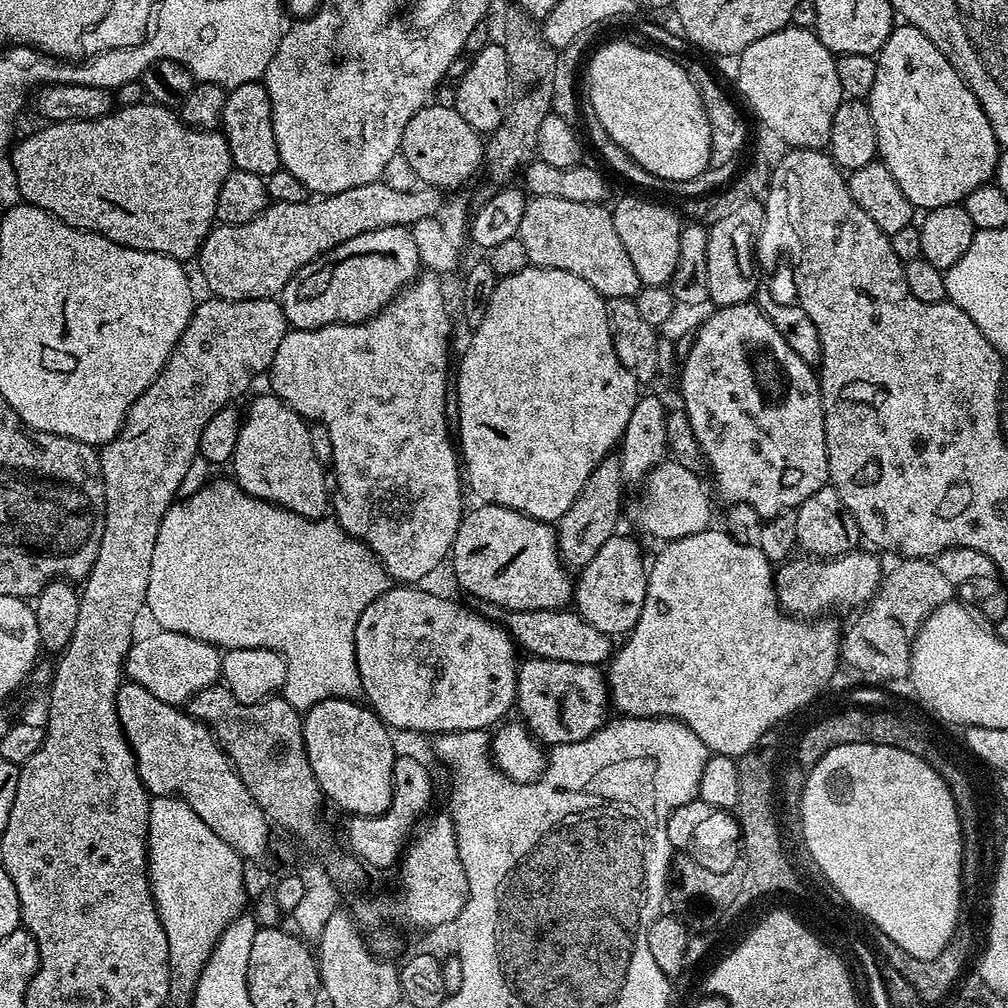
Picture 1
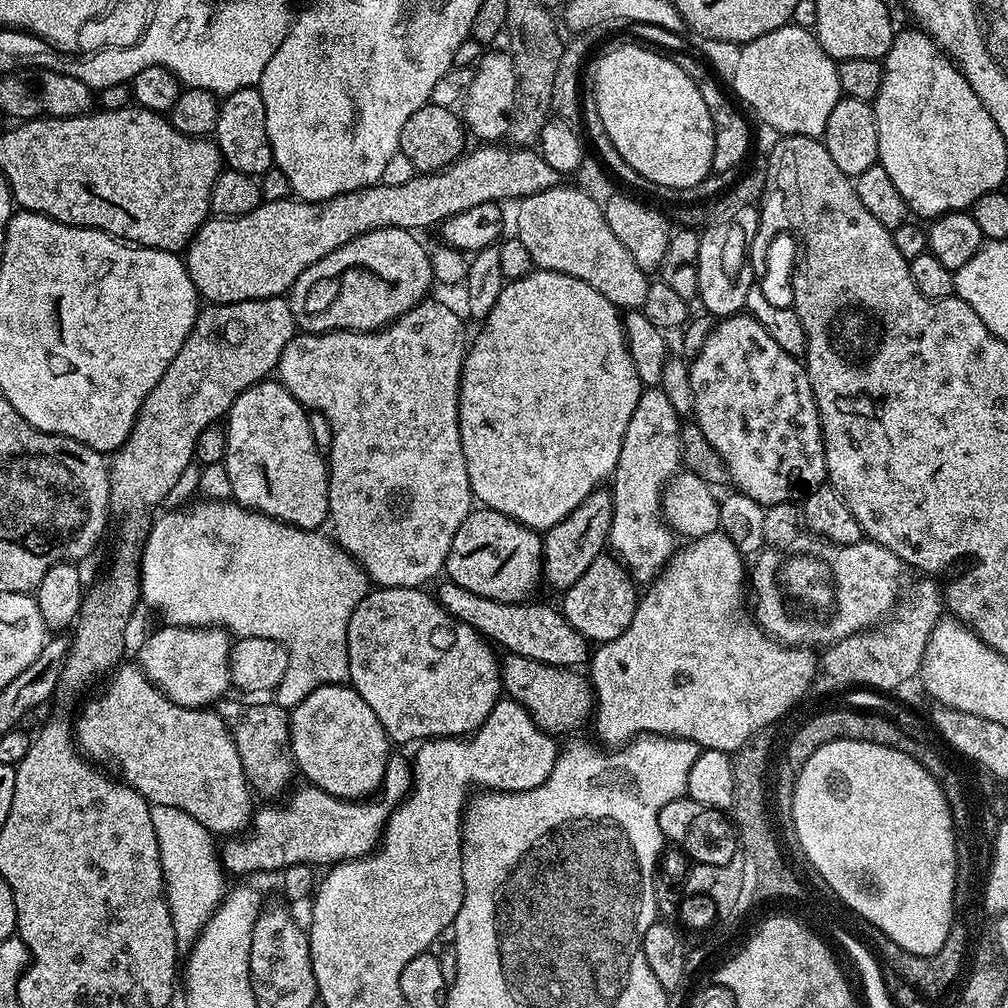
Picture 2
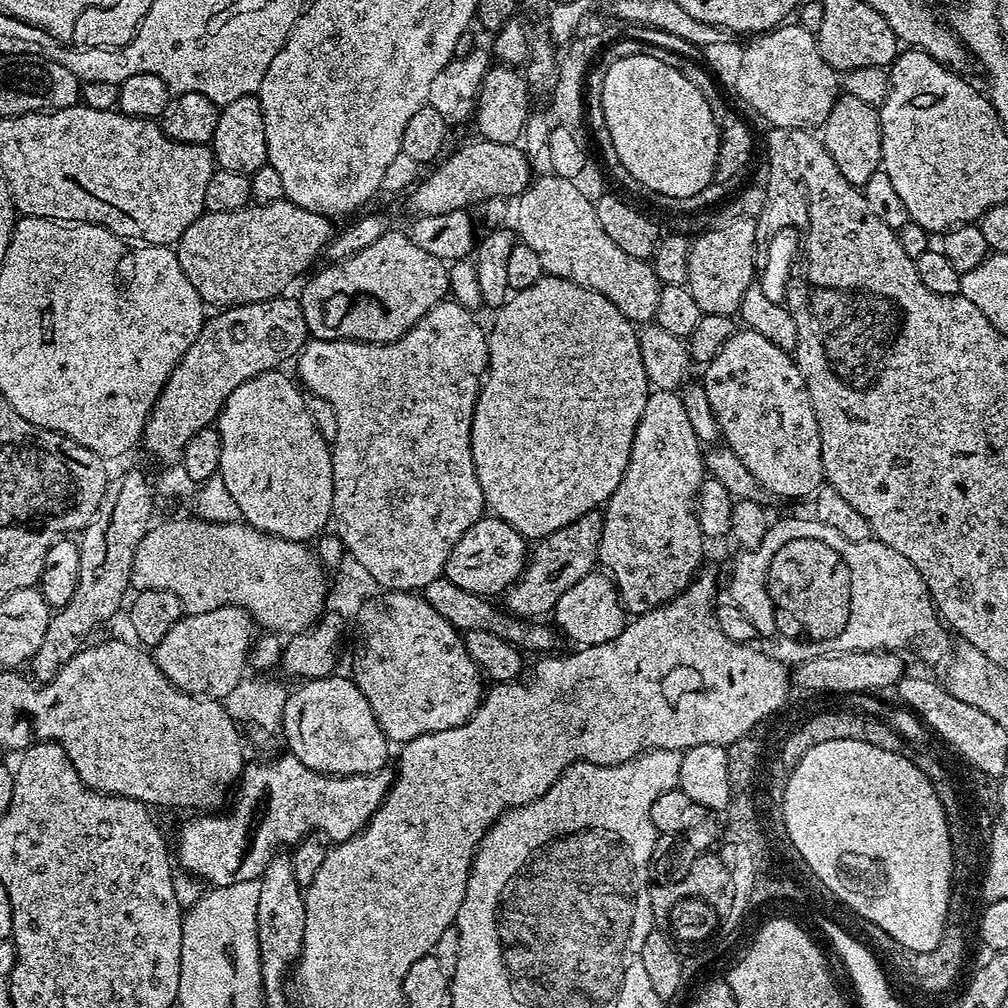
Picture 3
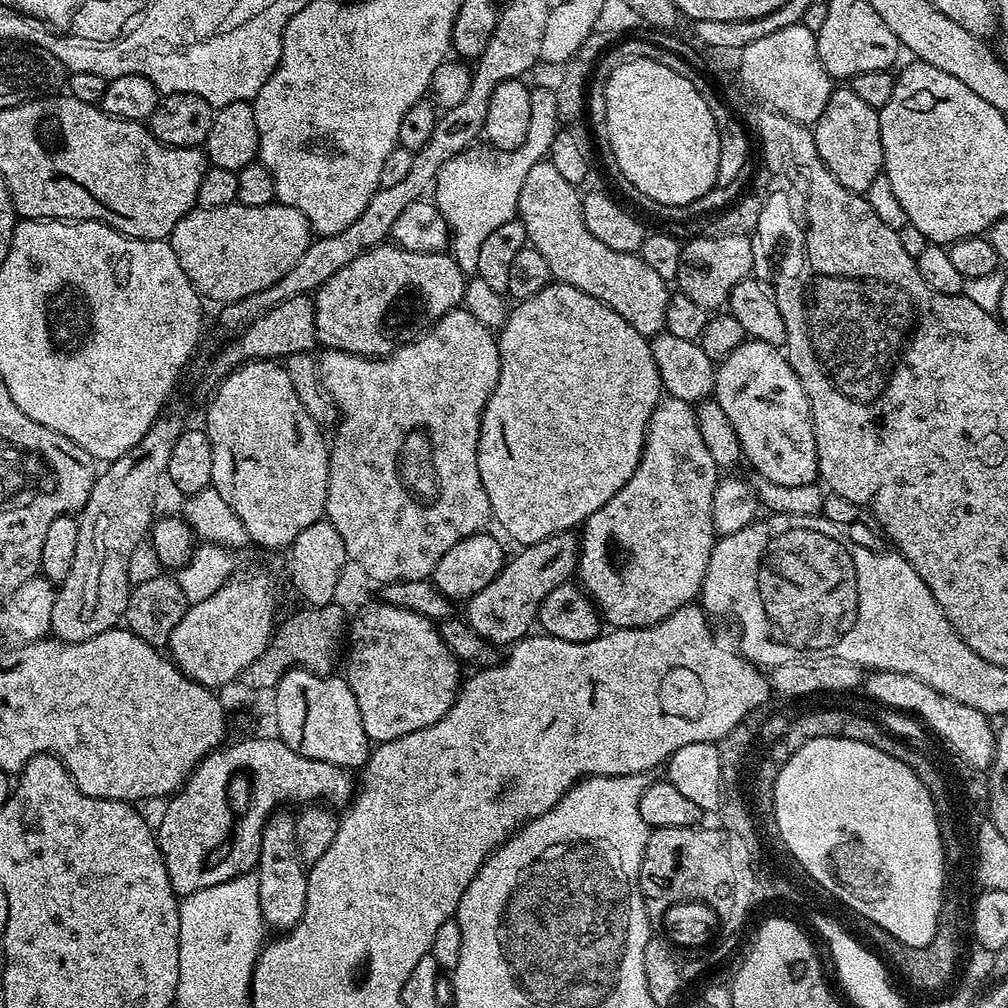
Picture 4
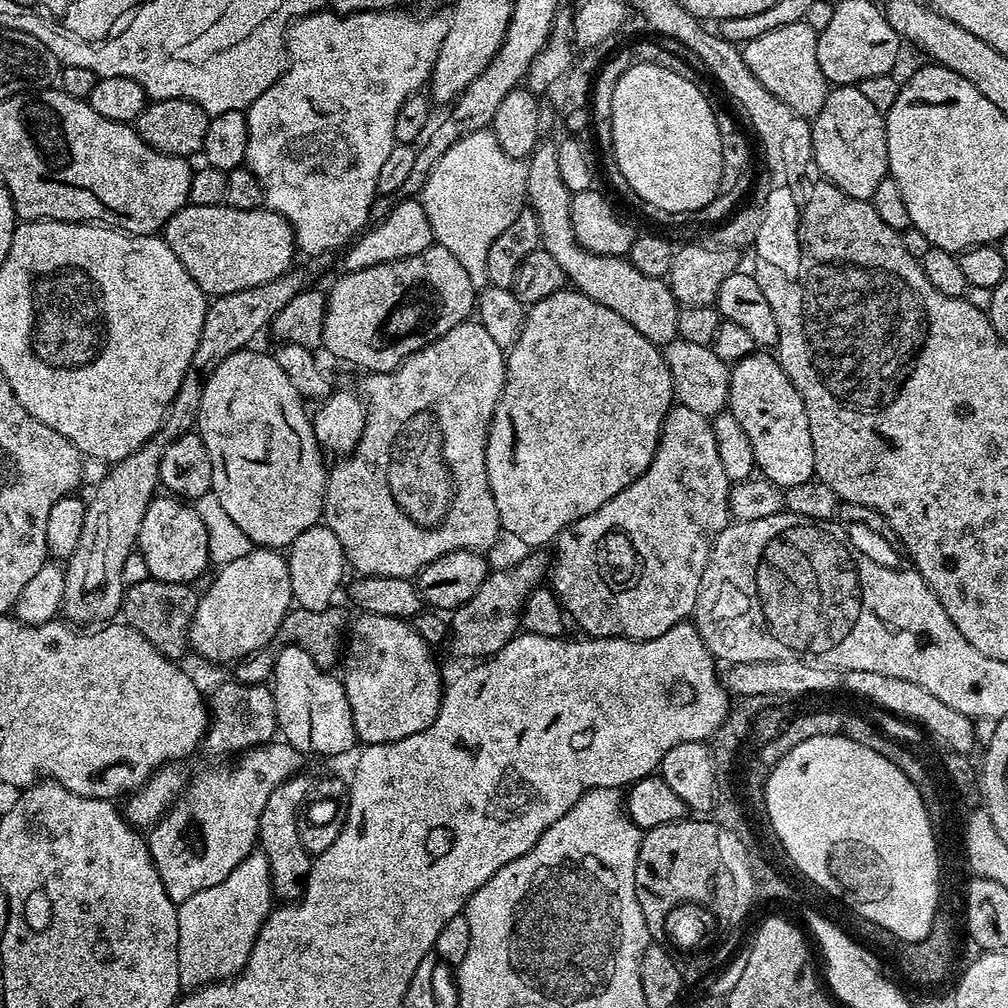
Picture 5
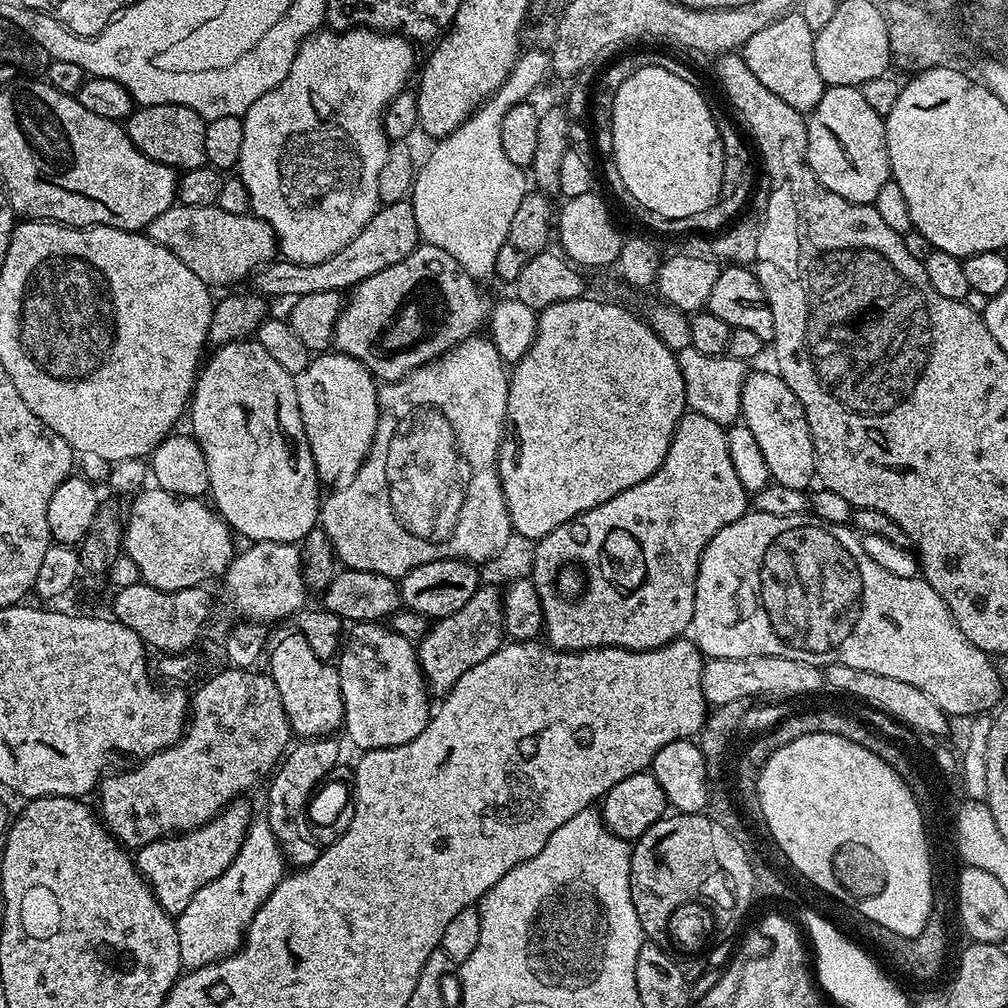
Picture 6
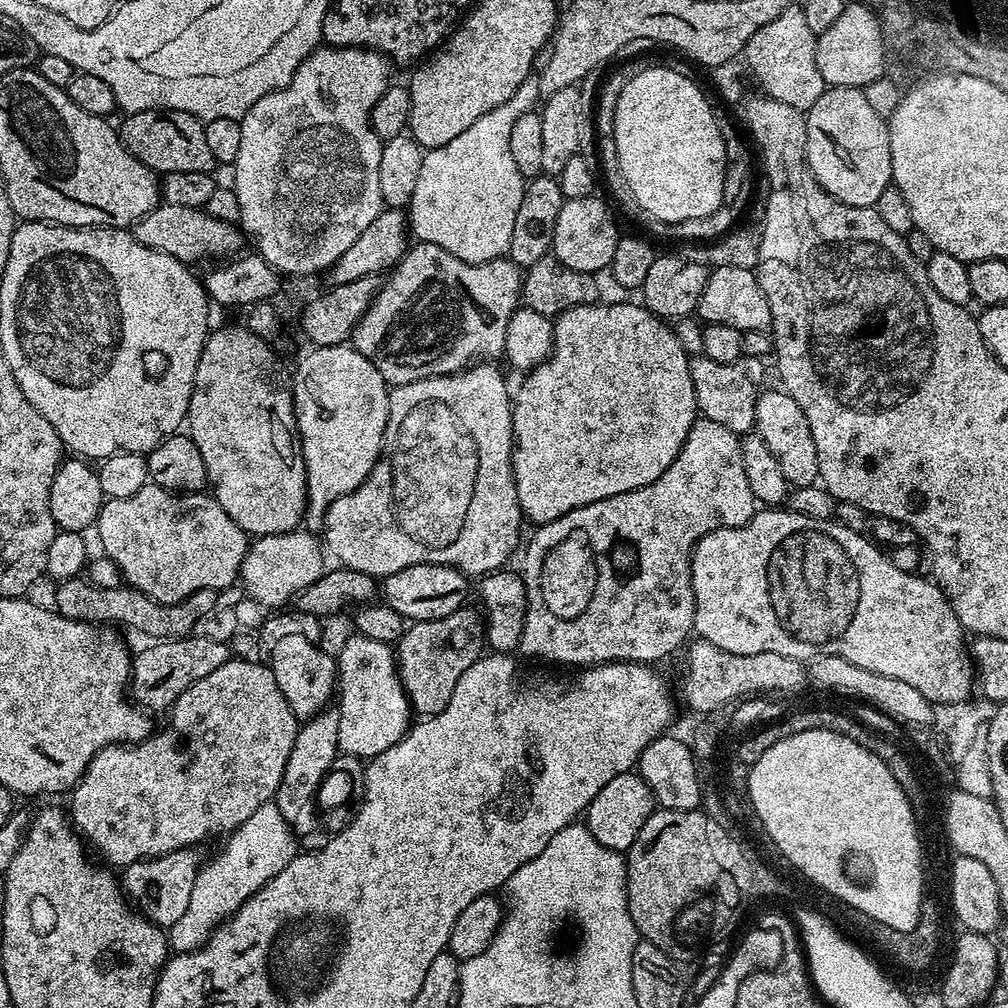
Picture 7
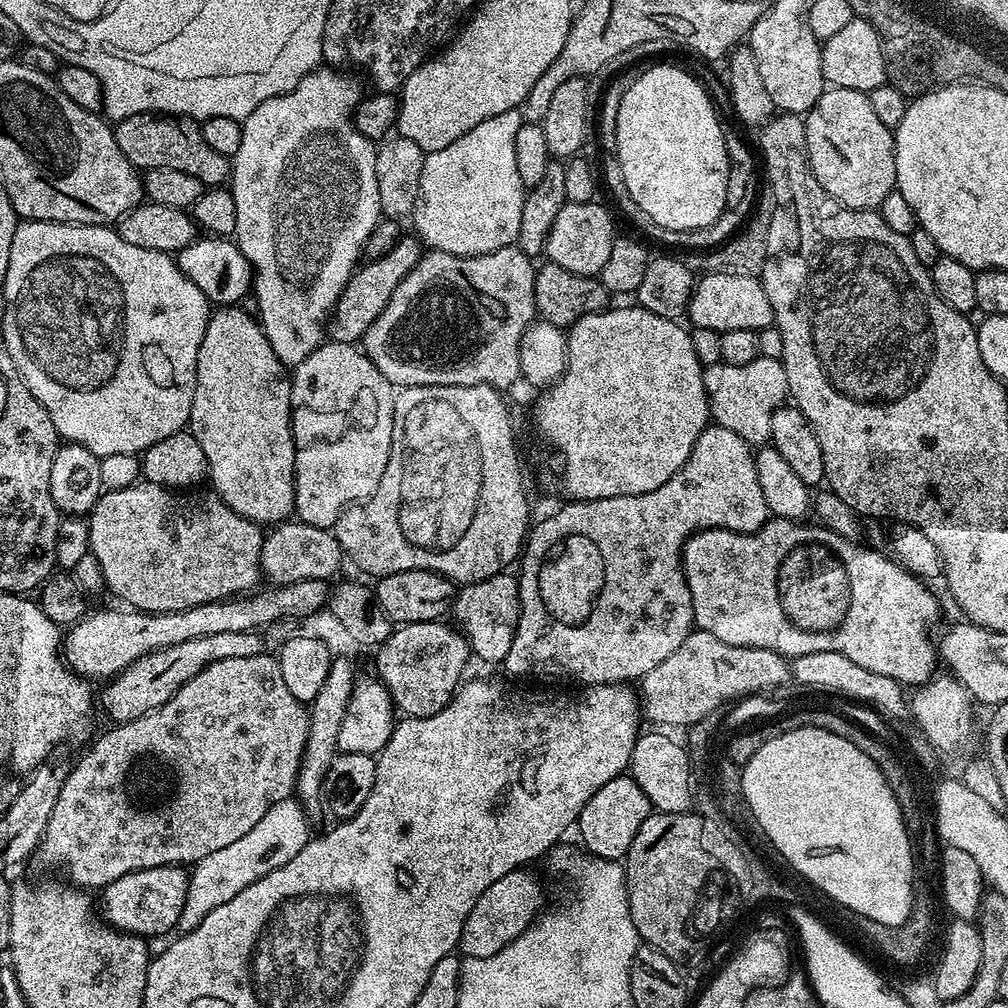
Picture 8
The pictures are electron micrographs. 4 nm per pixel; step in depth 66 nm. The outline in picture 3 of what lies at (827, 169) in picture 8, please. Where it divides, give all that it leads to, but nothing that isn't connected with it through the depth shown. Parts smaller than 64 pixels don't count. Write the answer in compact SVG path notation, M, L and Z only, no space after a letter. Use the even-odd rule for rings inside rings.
M843 94L837 96L822 126L822 139L826 150L830 150L830 158L834 158L838 170L842 170L842 178L846 178L846 182L862 186L870 182L870 174L881 171L880 114L877 109L866 106L866 102L859 98L850 98Z

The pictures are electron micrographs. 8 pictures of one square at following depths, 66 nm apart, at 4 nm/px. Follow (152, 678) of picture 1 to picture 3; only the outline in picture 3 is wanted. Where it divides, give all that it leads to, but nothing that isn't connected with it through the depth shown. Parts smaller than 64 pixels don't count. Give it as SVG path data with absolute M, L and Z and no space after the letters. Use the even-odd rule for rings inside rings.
M227 604L209 612L184 614L154 647L158 670L174 686L191 696L223 701L240 680L245 679L253 649L254 621L242 608Z

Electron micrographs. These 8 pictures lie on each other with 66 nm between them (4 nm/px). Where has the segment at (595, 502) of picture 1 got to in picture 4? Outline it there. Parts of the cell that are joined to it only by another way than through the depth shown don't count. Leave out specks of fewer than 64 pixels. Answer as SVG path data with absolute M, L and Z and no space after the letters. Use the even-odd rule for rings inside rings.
M569 530L542 538L542 542L523 545L519 551L513 560L511 557L505 563L490 586L482 586L478 594L466 600L468 627L497 646L511 646L533 631L546 594L573 579L580 558L580 541L575 531Z

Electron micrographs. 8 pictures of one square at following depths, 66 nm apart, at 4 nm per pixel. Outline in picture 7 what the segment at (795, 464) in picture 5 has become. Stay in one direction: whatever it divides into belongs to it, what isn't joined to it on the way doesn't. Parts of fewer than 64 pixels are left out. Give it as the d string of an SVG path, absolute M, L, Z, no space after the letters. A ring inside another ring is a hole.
M761 391L756 403L755 431L762 438L762 442L770 446L774 458L778 458L778 466L782 466L782 474L786 474L792 488L805 488L819 481L818 454L814 438L810 434L810 426L806 422L806 414L802 414L802 406L798 406L798 402L794 402L788 392Z

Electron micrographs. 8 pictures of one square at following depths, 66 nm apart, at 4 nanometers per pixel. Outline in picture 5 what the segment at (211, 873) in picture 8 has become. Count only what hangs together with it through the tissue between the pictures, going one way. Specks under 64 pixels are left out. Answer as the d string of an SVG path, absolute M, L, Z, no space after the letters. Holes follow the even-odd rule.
M254 850L218 886L198 890L178 905L178 970L185 989L223 982L246 966L264 919L274 907L272 875L263 851Z

